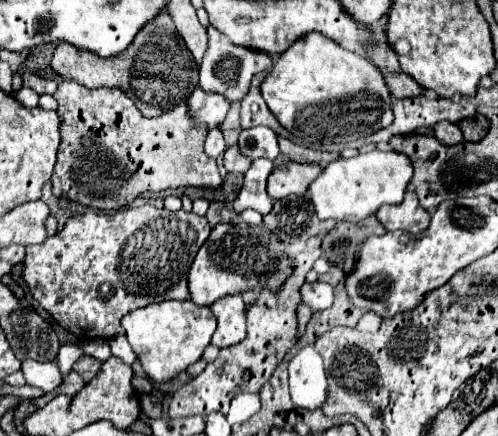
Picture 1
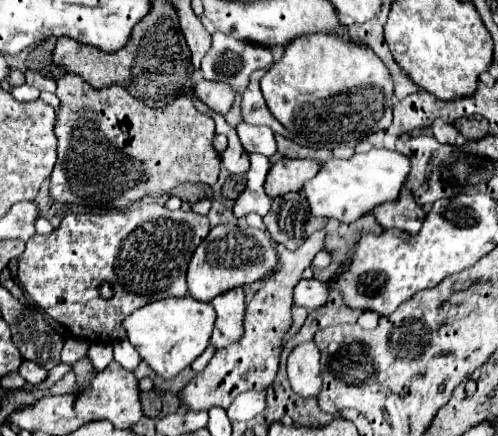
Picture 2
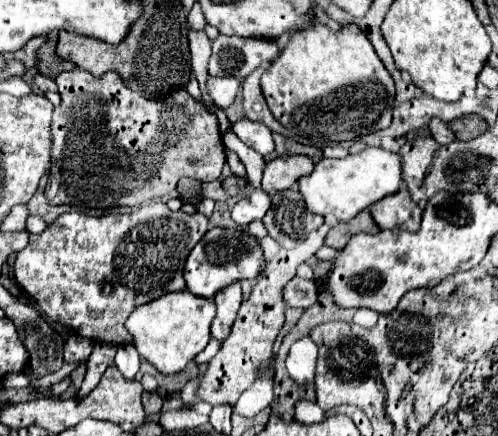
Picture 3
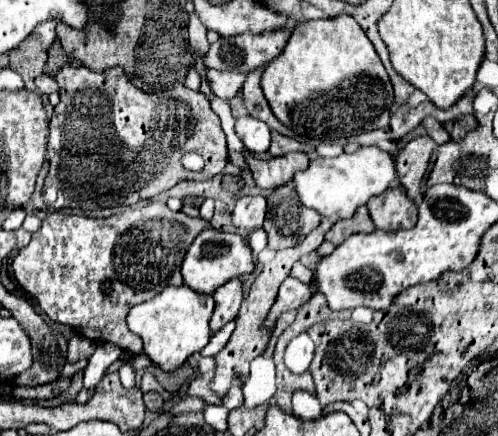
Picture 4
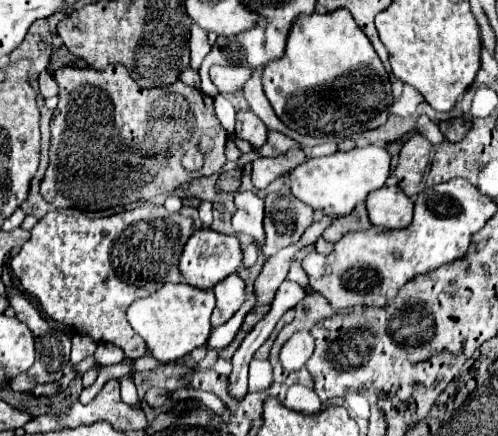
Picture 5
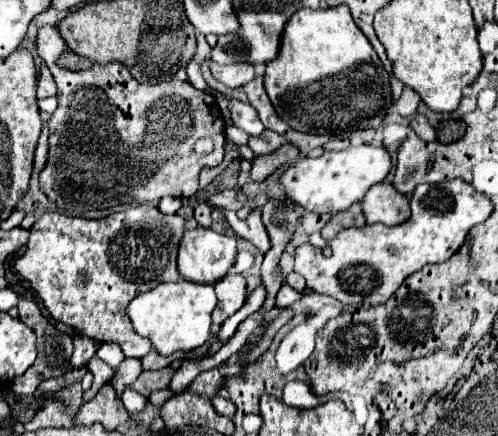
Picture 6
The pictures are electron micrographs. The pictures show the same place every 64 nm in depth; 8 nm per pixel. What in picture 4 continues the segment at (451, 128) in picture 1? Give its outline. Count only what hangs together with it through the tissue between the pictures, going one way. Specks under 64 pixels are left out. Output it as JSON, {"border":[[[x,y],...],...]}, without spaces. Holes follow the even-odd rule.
{"border":[[[428,116],[428,120],[424,120],[424,130],[426,130],[426,134],[436,142],[436,144],[444,144],[444,142],[448,142],[450,140],[450,134],[442,128],[442,124],[438,122],[438,120],[434,120],[434,118],[430,118]]]}

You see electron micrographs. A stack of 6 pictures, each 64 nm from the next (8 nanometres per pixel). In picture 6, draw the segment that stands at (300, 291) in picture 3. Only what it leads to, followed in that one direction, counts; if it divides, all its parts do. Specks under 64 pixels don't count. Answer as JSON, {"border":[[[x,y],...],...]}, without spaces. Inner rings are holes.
{"border":[[[284,284],[280,290],[278,290],[278,296],[276,296],[276,306],[280,306],[280,308],[288,308],[288,306],[292,306],[296,300],[300,300],[300,292],[296,292],[296,290],[292,290],[288,284]]]}

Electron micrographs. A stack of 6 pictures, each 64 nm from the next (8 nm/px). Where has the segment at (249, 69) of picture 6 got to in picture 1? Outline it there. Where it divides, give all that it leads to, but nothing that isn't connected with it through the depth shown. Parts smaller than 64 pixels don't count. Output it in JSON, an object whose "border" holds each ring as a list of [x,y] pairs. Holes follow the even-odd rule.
{"border":[[[194,88],[192,96],[188,98],[190,114],[194,116],[196,122],[214,128],[218,122],[222,122],[230,110],[228,100],[216,92],[204,92],[202,88]]]}

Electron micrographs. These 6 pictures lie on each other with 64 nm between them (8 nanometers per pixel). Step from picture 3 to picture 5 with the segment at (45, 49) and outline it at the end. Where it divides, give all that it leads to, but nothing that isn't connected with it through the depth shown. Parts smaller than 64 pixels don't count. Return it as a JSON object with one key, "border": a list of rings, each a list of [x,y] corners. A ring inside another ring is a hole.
{"border":[[[60,46],[60,48],[56,48],[54,50],[54,54],[52,54],[52,58],[50,58],[50,64],[48,64],[48,68],[50,70],[56,70],[56,68],[60,68],[60,66],[88,66],[84,60],[80,60],[80,58],[76,58],[76,56],[72,56],[64,46]]]}

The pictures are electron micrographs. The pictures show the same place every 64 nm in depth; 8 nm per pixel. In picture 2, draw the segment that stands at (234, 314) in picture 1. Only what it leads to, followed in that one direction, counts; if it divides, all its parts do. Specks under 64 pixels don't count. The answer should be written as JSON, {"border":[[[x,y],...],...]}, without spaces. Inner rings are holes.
{"border":[[[232,288],[216,296],[216,300],[212,300],[212,306],[218,318],[216,318],[210,342],[216,348],[224,348],[242,336],[242,318],[244,318],[244,306],[246,306],[242,288]]]}

